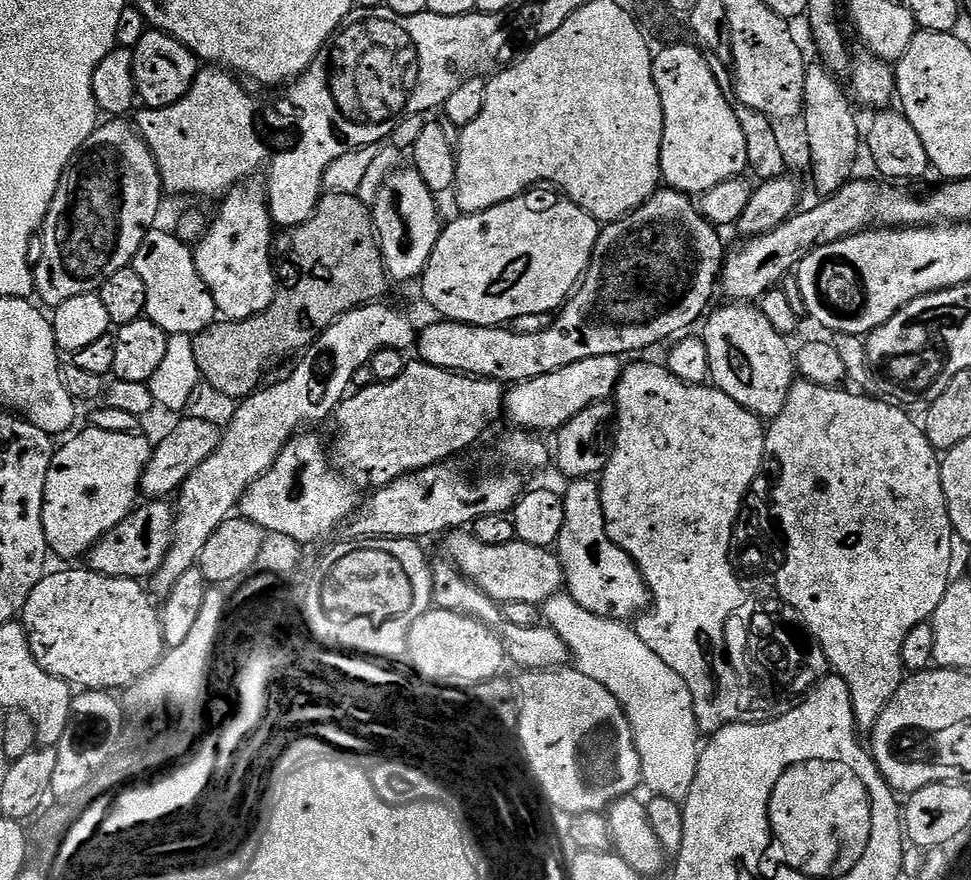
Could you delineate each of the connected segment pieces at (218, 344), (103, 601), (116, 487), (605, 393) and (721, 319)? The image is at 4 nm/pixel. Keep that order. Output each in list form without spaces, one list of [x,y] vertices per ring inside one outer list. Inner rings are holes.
[[[346,193],[324,194],[320,198],[320,207],[307,222],[300,224],[298,227],[291,229],[292,245],[284,252],[284,261],[279,261],[278,276],[279,284],[276,290],[276,296],[272,300],[272,305],[264,312],[260,312],[256,316],[251,316],[245,320],[225,319],[223,322],[217,322],[212,327],[207,328],[204,332],[199,332],[197,336],[192,337],[192,345],[194,346],[194,362],[198,362],[198,370],[205,385],[209,384],[216,392],[221,392],[224,396],[229,396],[232,402],[239,402],[246,396],[252,395],[261,387],[260,379],[264,376],[264,371],[272,364],[272,356],[284,356],[287,352],[300,352],[303,348],[308,348],[311,344],[315,345],[319,341],[323,332],[332,325],[335,320],[339,320],[341,316],[345,316],[350,310],[362,308],[366,304],[370,304],[381,299],[380,296],[387,290],[390,285],[390,277],[387,268],[384,267],[384,256],[380,253],[380,241],[376,235],[376,222],[372,218],[372,208],[367,204],[363,204],[357,195],[348,195]]]
[[[68,566],[65,572],[49,571],[40,581],[38,586],[34,586],[34,590],[30,590],[30,598],[24,604],[22,613],[22,623],[30,648],[34,654],[34,658],[38,662],[38,666],[42,666],[42,670],[46,670],[50,674],[54,674],[58,678],[62,678],[66,683],[75,686],[80,690],[127,690],[130,685],[142,678],[142,674],[150,674],[150,670],[154,670],[154,666],[158,666],[158,662],[164,657],[166,645],[164,643],[164,634],[162,632],[162,622],[160,621],[160,608],[151,600],[149,589],[145,587],[139,580],[123,580],[122,578],[110,578],[103,576],[97,572],[89,570],[87,567]]]
[[[91,426],[85,427],[85,432],[77,431],[71,438],[73,440],[65,439],[64,445],[57,447],[52,454],[52,461],[50,462],[50,470],[46,474],[46,490],[44,491],[44,505],[42,506],[42,526],[46,534],[46,542],[53,557],[61,556],[62,559],[68,560],[64,562],[76,562],[76,560],[85,555],[91,549],[93,544],[96,544],[103,536],[110,534],[110,530],[114,530],[114,526],[118,526],[123,520],[127,520],[132,515],[134,509],[137,507],[138,499],[141,495],[140,480],[144,476],[146,466],[152,460],[152,450],[154,447],[153,441],[148,441],[144,434],[137,434],[134,432],[123,432],[122,434],[114,434],[110,430],[98,430]]]
[[[599,356],[562,366],[557,372],[542,374],[509,387],[504,401],[504,412],[515,427],[533,434],[555,433],[574,414],[582,414],[592,404],[603,404],[613,399],[622,375],[622,360],[618,356]]]
[[[728,302],[723,306],[725,308],[718,309],[716,313],[713,311],[703,321],[705,324],[702,335],[706,342],[706,351],[710,353],[711,383],[721,388],[726,394],[730,394],[730,398],[734,398],[738,406],[770,422],[778,414],[782,414],[786,406],[786,398],[798,376],[793,345],[788,345],[789,341],[785,336],[778,334],[778,330],[770,326],[766,314],[762,314],[759,307],[748,302]]]

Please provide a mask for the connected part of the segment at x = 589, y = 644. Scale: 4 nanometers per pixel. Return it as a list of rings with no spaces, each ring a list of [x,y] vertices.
[[[557,594],[549,600],[545,600],[542,605],[542,620],[547,627],[553,628],[566,642],[574,666],[586,678],[594,678],[594,682],[602,682],[614,698],[622,706],[626,718],[632,727],[632,733],[638,746],[638,758],[640,759],[640,775],[643,787],[649,793],[670,798],[677,802],[682,802],[690,794],[690,786],[694,786],[694,774],[698,770],[698,762],[702,751],[702,733],[700,727],[696,725],[696,715],[692,709],[692,699],[690,690],[642,638],[638,638],[635,627],[618,620],[607,620],[598,614],[590,614],[574,602],[574,598],[567,594]]]

